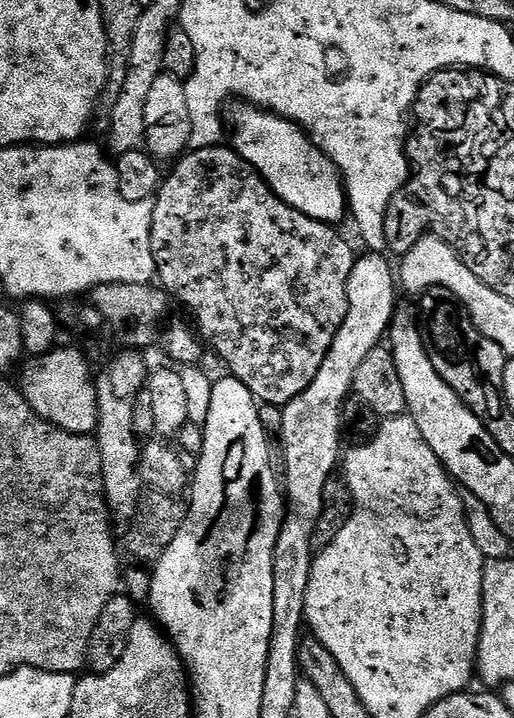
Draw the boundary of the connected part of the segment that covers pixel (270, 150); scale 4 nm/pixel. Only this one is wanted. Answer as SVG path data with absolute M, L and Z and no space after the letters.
M247 102L233 103L227 109L226 128L232 149L268 183L282 202L323 224L339 225L339 220L346 216L344 181L335 162L304 129L286 117Z

